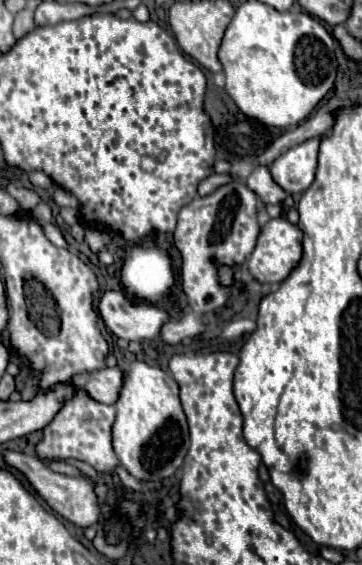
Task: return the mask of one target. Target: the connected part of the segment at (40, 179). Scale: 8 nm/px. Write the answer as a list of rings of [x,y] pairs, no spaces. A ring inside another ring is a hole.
[[[29,172],[29,180],[31,180],[33,186],[39,186],[43,190],[49,190],[53,186],[51,178],[47,178],[43,172]]]

